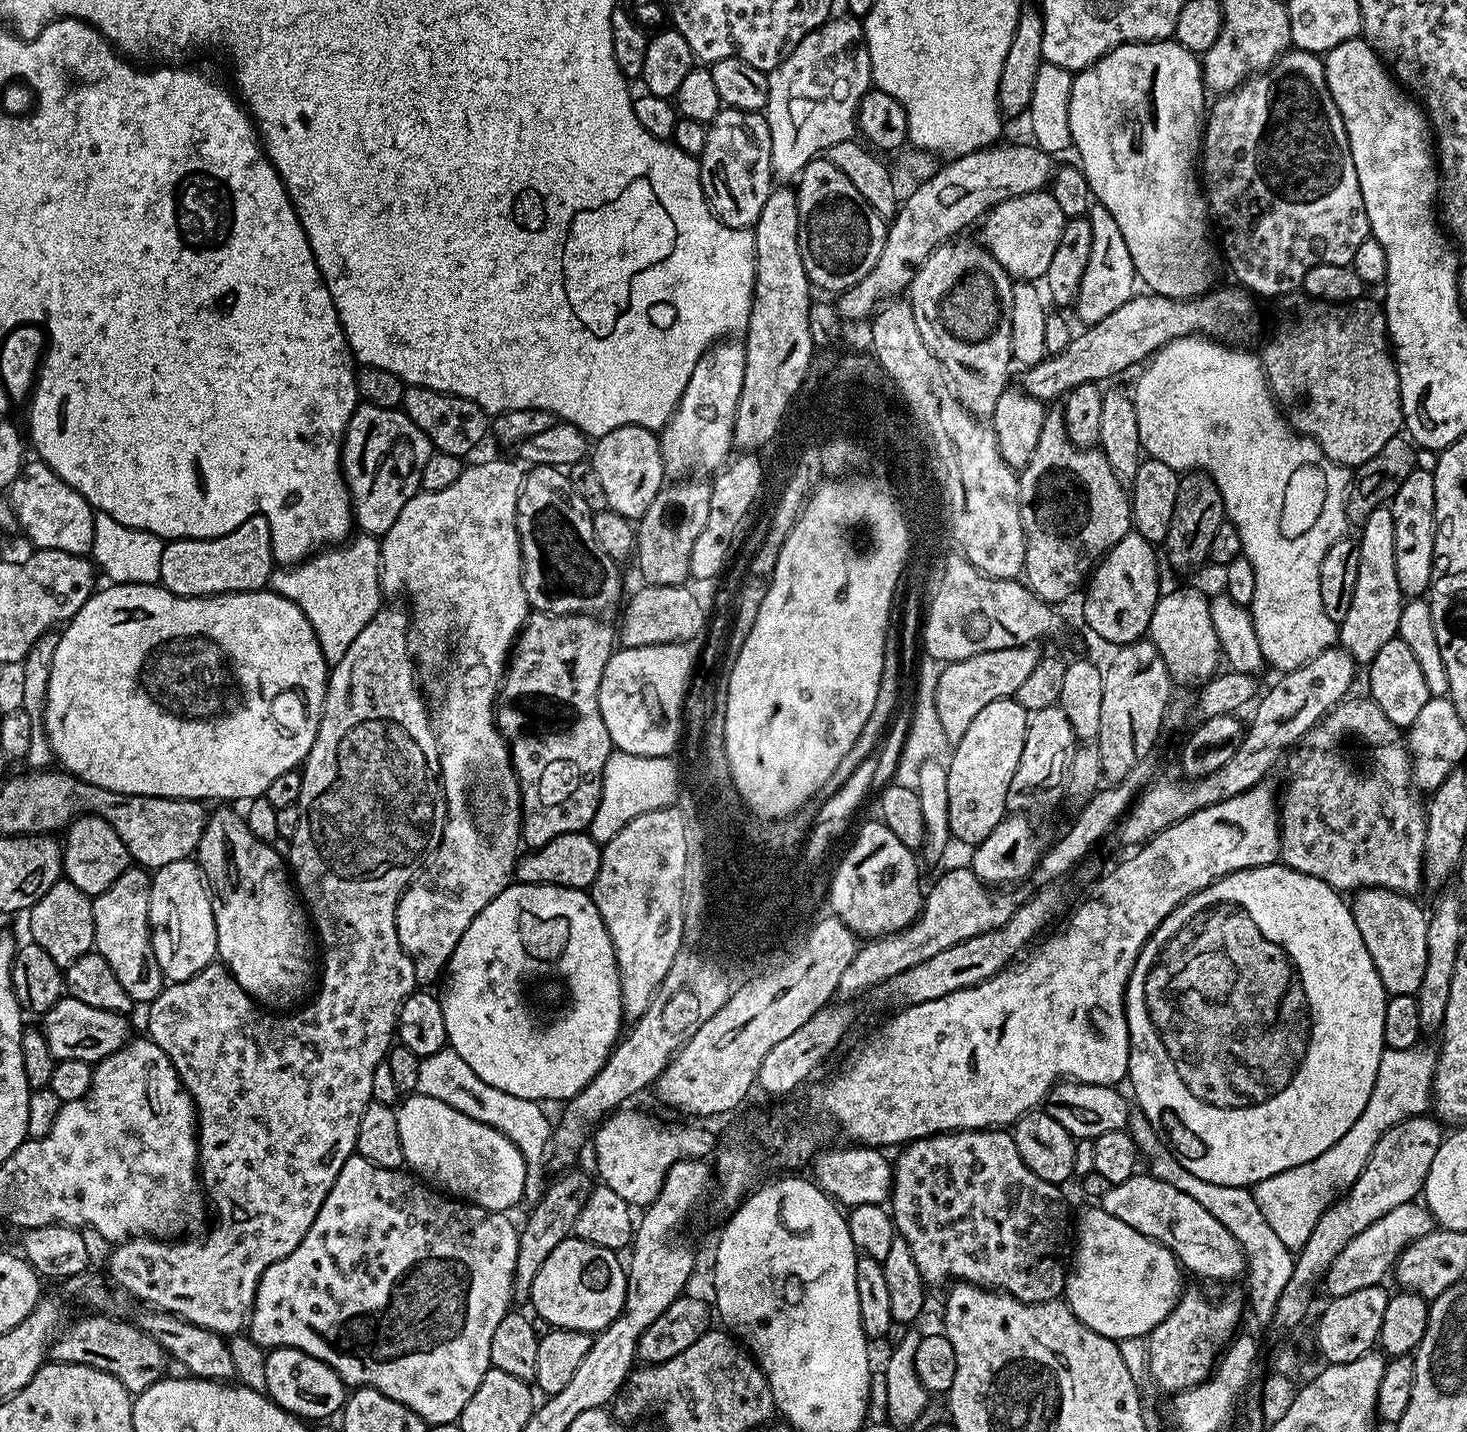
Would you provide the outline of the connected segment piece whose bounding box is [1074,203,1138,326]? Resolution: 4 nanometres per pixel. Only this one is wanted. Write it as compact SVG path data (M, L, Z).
M1093 203L1086 213L1090 222L1092 245L1090 246L1090 262L1086 262L1086 274L1082 274L1080 289L1076 295L1074 311L1081 320L1081 325L1097 324L1106 318L1106 314L1114 314L1122 302L1134 295L1135 284L1138 284L1136 267L1130 258L1130 250L1126 250L1126 238L1122 238L1122 230L1118 230L1118 222L1106 210L1106 206Z

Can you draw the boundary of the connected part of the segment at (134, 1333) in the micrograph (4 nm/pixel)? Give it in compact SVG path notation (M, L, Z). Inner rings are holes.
M88 1314L81 1320L76 1320L72 1325L61 1331L60 1335L53 1339L50 1345L50 1356L58 1364L77 1364L78 1366L90 1366L94 1370L102 1370L133 1394L139 1394L147 1390L154 1382L158 1382L165 1375L169 1357L162 1350L150 1334L141 1332L135 1323L124 1320L115 1320L112 1316L100 1316L104 1314Z

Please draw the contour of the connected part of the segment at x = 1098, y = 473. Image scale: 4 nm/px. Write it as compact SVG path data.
M1056 406L1045 411L1034 458L1018 479L1024 531L1023 579L1041 600L1064 600L1079 593L1098 561L1133 531L1129 489L1114 474L1099 447L1079 448L1068 441L1064 413Z

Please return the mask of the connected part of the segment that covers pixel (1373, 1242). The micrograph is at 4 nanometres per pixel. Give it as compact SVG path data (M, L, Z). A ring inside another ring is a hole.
M1413 1202L1394 1206L1390 1214L1382 1214L1374 1226L1366 1226L1338 1258L1329 1266L1325 1273L1322 1288L1328 1291L1329 1297L1341 1296L1342 1294L1354 1294L1354 1290L1369 1288L1383 1281L1383 1276L1393 1271L1396 1267L1396 1260L1406 1249L1418 1238L1434 1231L1432 1213L1428 1211L1423 1203Z

